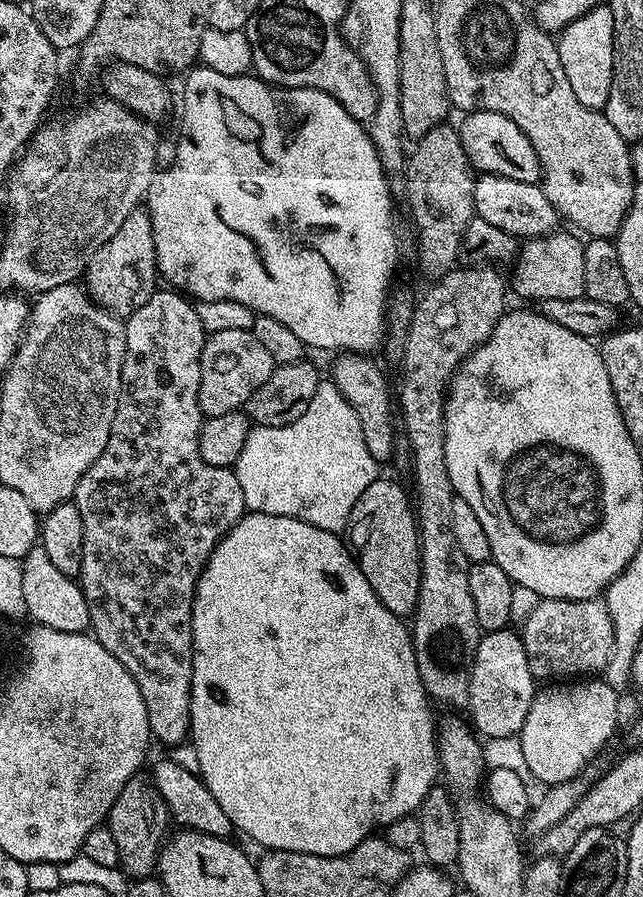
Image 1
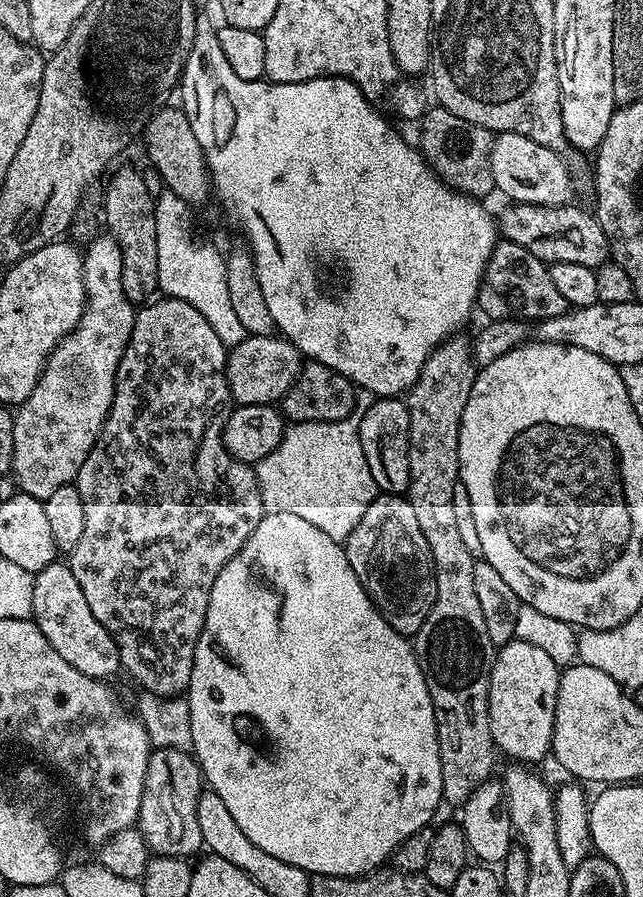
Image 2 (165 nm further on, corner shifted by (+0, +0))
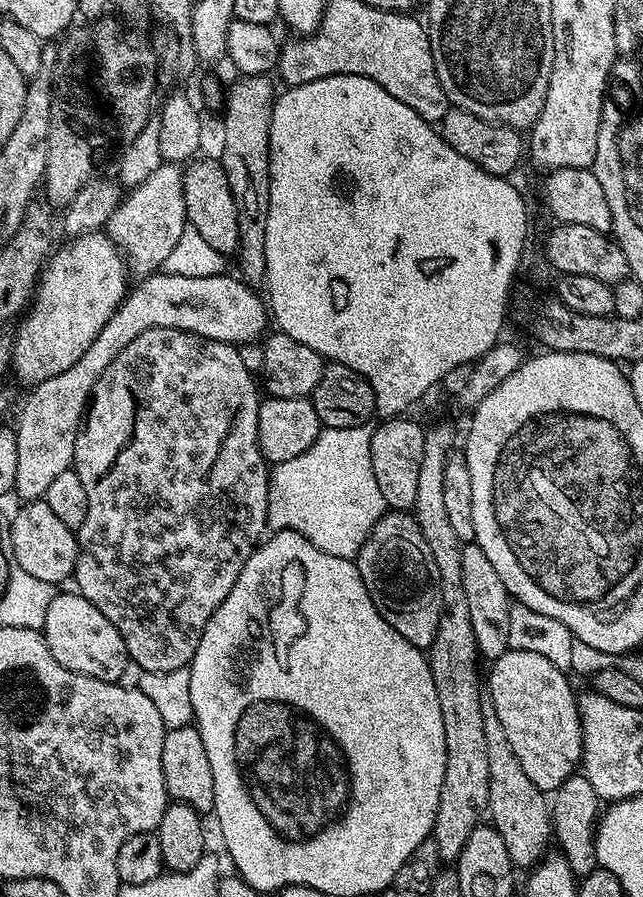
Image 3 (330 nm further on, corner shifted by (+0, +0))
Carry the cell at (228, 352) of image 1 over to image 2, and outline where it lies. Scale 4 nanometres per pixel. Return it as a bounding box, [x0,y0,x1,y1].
[228,334,302,404]

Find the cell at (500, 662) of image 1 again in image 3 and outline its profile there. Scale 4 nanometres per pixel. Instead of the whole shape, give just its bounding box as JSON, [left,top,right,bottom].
[486,648,584,794]

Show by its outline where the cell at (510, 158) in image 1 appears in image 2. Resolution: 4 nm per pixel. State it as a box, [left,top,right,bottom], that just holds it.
[490,132,572,208]

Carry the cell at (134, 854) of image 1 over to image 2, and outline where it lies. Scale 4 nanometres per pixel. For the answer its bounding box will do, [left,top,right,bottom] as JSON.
[138,748,204,858]

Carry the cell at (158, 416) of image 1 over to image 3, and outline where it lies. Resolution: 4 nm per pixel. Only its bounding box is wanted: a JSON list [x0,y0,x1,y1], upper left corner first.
[72,328,270,673]

